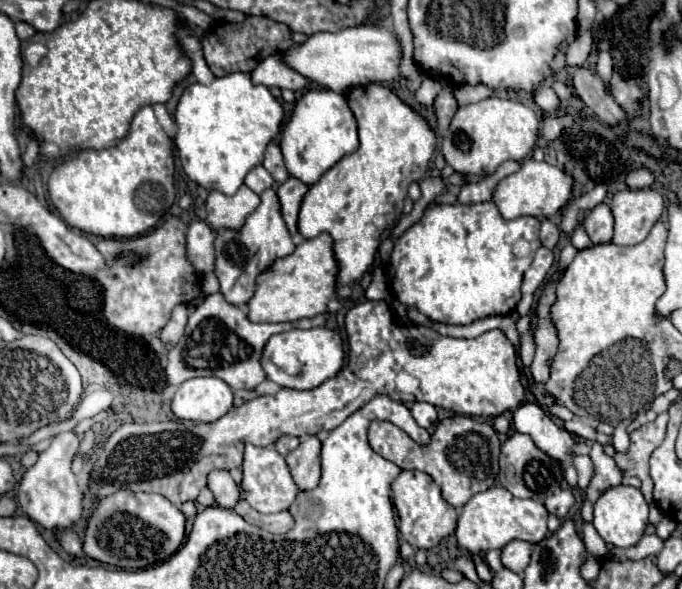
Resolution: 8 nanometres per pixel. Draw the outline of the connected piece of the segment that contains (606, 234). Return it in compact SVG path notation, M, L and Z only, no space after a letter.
M602 202L596 208L592 208L584 220L584 226L586 226L586 232L594 244L610 242L612 232L614 232L614 218L612 218L608 204Z

